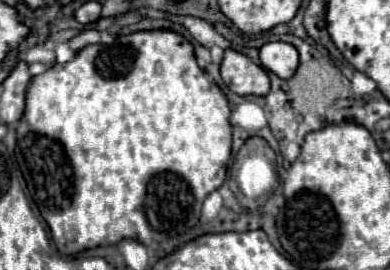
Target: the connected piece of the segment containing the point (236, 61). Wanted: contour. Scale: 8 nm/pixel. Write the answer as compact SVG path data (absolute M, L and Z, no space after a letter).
M234 49L224 51L220 73L222 81L238 95L266 95L270 91L266 69Z

